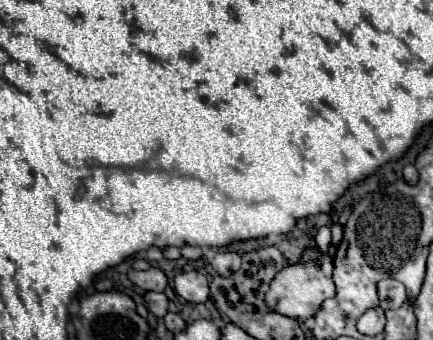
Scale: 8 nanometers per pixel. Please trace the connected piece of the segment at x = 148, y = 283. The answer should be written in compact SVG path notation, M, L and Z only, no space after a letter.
M149 268L147 272L129 272L129 280L145 292L163 292L167 286L167 276L159 268Z

